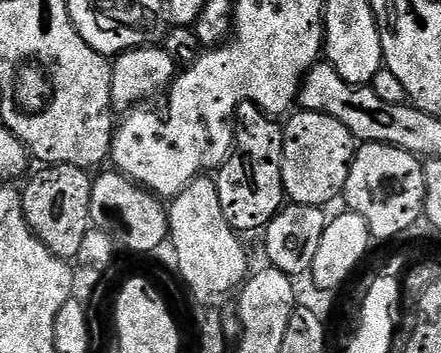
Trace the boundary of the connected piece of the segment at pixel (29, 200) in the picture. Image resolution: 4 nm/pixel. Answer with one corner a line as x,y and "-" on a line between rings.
46,165
26,183
21,193
23,215
31,231
56,257
76,258
83,237
91,228
91,187
93,177
90,170
74,165

